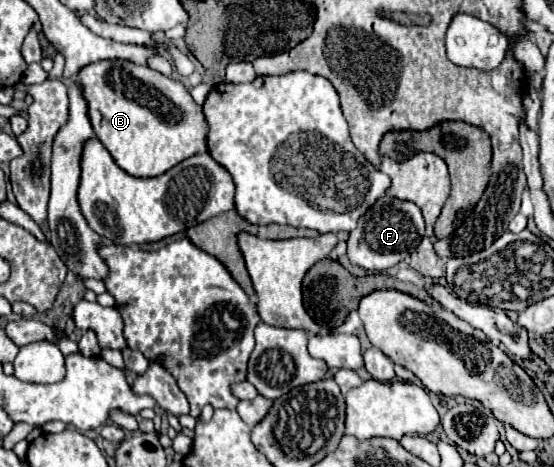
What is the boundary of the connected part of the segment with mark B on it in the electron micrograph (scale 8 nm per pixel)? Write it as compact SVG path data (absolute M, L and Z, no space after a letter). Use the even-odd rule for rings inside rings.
M100 60L84 66L84 70L78 72L78 86L84 90L84 100L88 102L88 118L94 134L108 148L116 164L128 174L140 178L160 176L178 162L206 152L208 124L202 114L202 106L192 100L180 82L166 78L148 66L138 66L128 60Z

